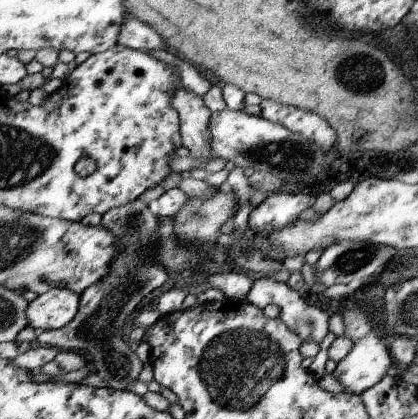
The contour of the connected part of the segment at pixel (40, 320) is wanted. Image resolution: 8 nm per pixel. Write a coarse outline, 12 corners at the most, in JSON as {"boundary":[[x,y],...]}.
{"boundary":[[52,288],[26,306],[34,330],[60,330],[72,322],[80,296]]}

